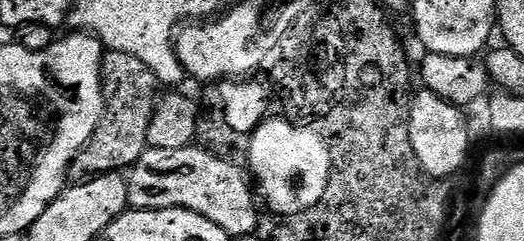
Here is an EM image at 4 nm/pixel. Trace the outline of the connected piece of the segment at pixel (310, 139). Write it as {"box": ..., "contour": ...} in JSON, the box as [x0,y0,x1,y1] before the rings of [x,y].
{"box":[249,118,330,218],"contour":[[[285,118],[277,119],[263,120],[249,137],[249,171],[252,176],[254,171],[253,179],[261,199],[263,196],[267,206],[272,211],[279,212],[282,218],[289,218],[316,208],[324,198],[324,190],[328,190],[330,181],[330,155],[328,146],[318,137],[313,127]]]}

